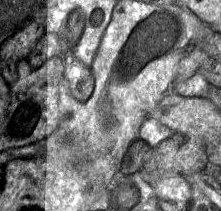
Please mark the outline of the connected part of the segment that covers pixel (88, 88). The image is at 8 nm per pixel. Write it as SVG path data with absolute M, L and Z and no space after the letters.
M70 51L63 55L64 78L67 79L72 96L84 102L90 98L94 90L94 78L91 68L84 66Z

